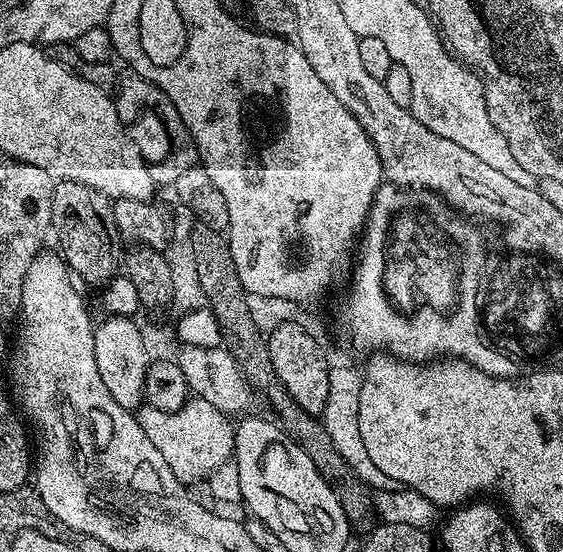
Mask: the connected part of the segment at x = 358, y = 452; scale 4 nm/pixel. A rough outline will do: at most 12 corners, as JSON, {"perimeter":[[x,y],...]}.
{"perimeter":[[334,364],[319,418],[383,523],[429,529],[439,507],[395,483],[359,435],[360,368]]}

